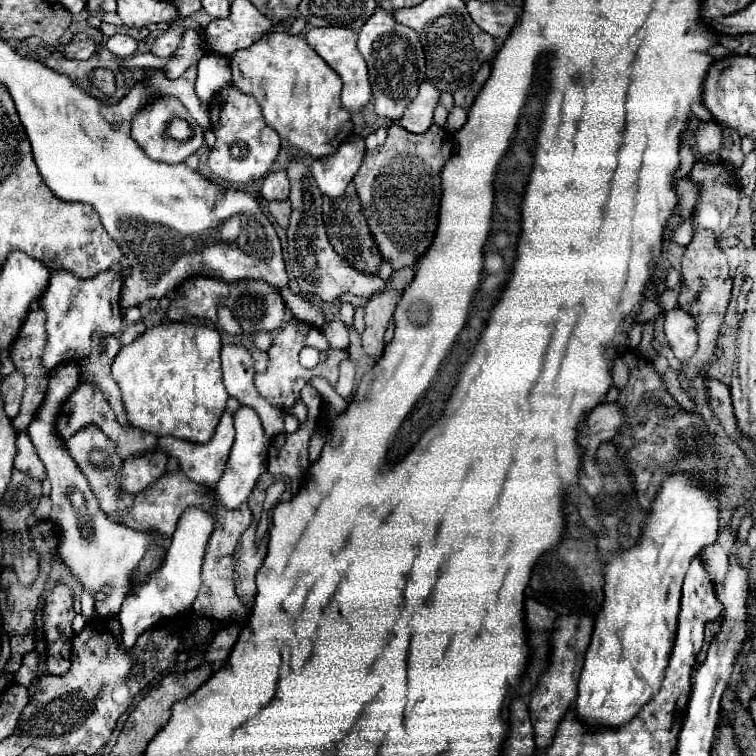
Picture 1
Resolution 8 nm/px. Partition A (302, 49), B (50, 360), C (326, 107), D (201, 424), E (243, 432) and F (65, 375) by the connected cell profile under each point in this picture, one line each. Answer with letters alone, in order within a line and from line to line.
A C
B
D
E
F

